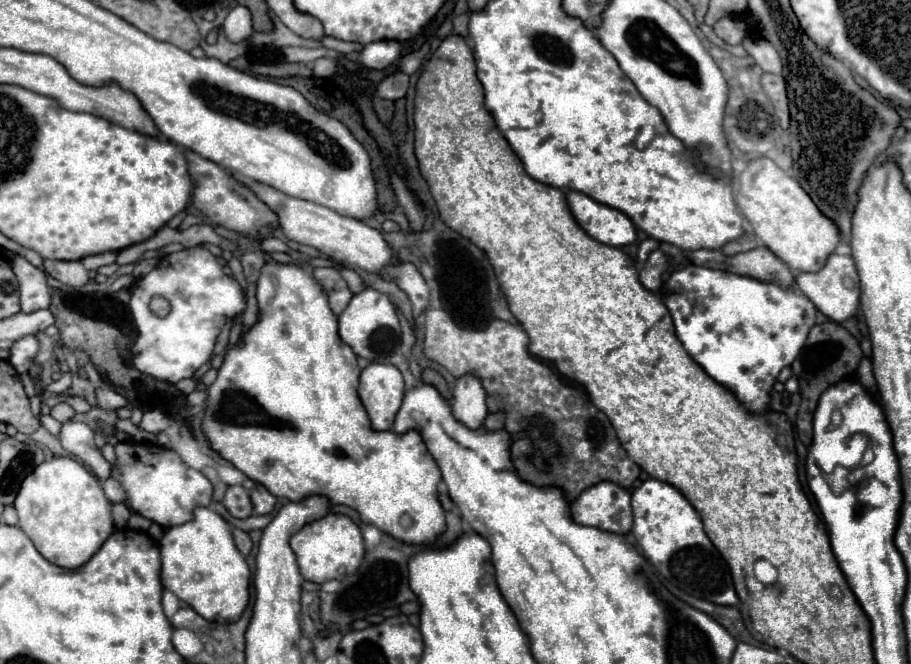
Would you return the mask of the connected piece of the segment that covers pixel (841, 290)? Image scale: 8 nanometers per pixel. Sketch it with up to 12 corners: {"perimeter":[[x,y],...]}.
{"perimeter":[[832,254],[796,286],[828,318],[842,322],[860,308],[850,256]]}

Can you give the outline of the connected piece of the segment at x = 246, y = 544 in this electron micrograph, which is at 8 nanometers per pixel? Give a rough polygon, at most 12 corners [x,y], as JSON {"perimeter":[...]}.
{"perimeter":[[234,528],[234,542],[244,556],[250,554],[252,540],[248,532]]}

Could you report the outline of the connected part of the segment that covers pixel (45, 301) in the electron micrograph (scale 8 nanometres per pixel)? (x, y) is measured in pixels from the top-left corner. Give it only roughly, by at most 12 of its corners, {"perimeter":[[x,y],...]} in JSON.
{"perimeter":[[4,252],[20,282],[22,312],[50,306],[46,272]]}

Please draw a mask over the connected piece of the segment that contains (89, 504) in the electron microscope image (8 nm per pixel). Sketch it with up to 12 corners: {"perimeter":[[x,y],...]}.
{"perimeter":[[72,458],[36,466],[18,526],[52,564],[84,566],[112,504]]}

